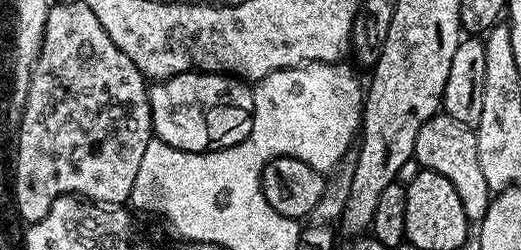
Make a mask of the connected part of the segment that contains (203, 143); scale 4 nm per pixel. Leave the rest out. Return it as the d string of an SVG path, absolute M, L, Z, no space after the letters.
M188 71L151 84L148 92L155 138L183 151L220 151L238 145L250 133L253 88L227 73Z

